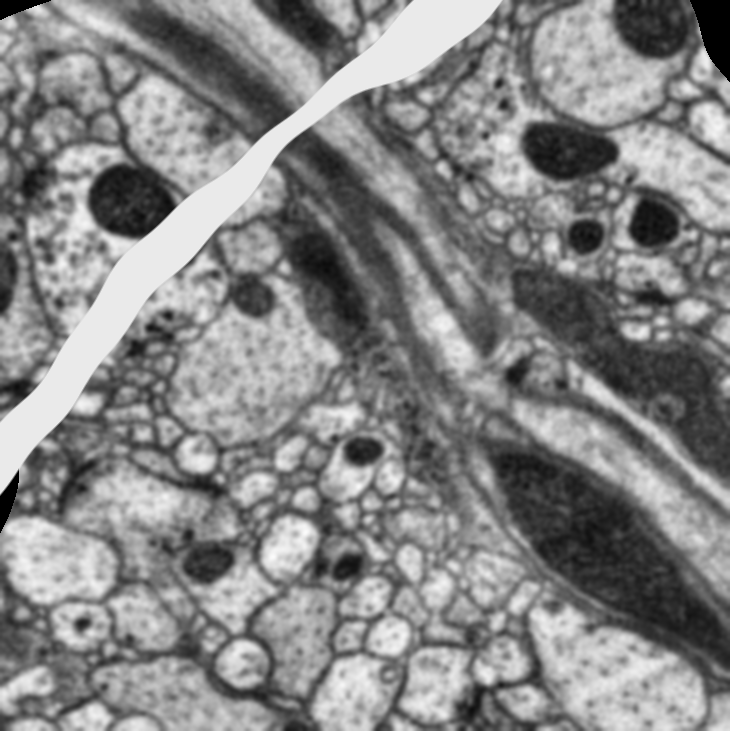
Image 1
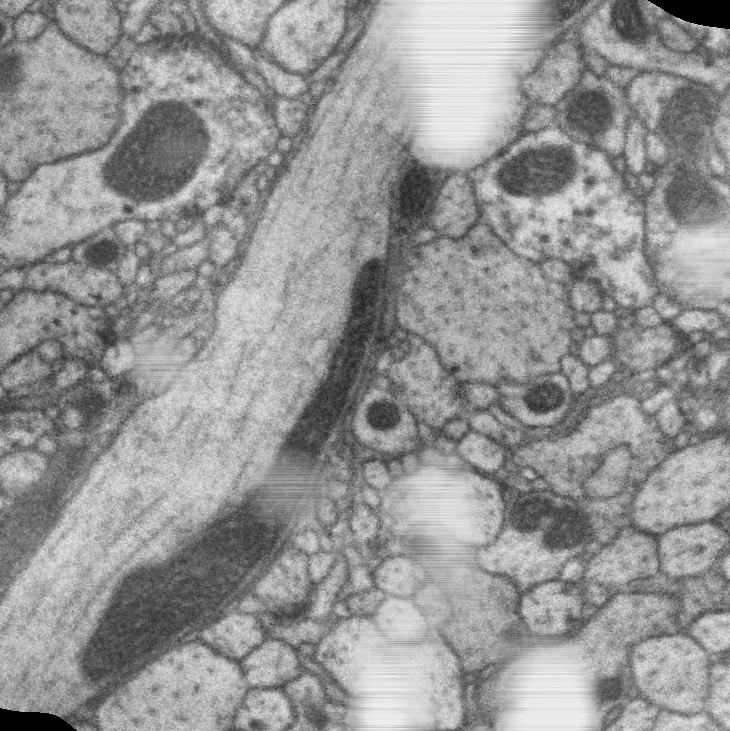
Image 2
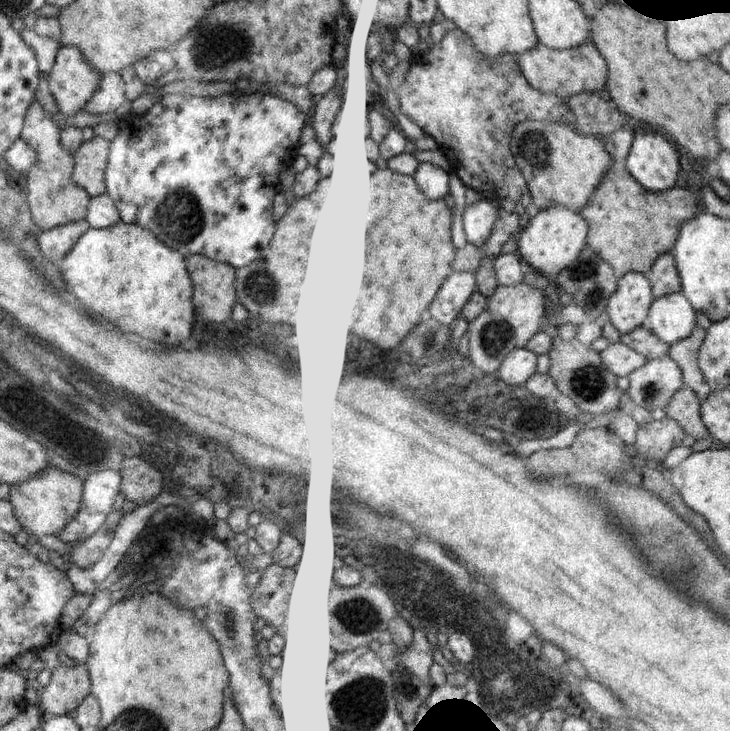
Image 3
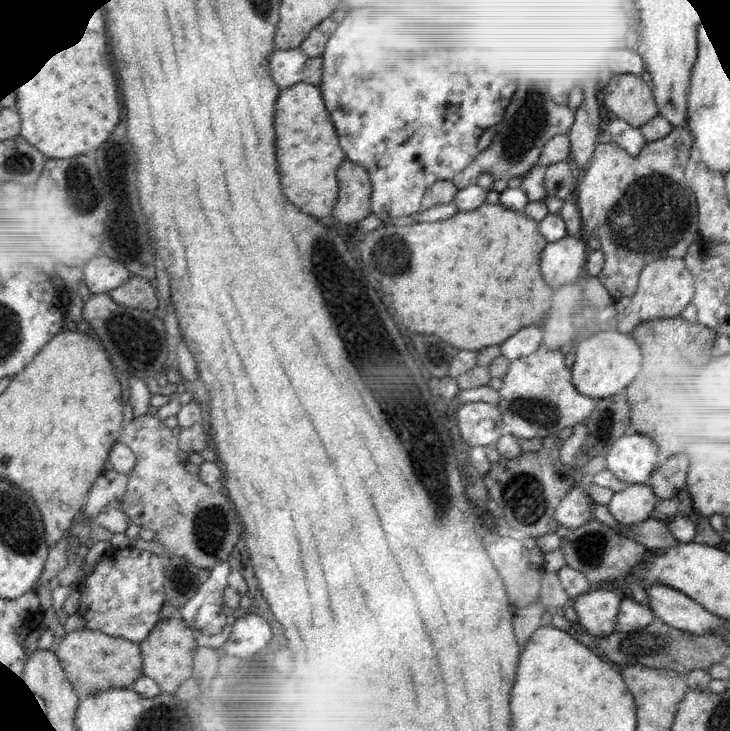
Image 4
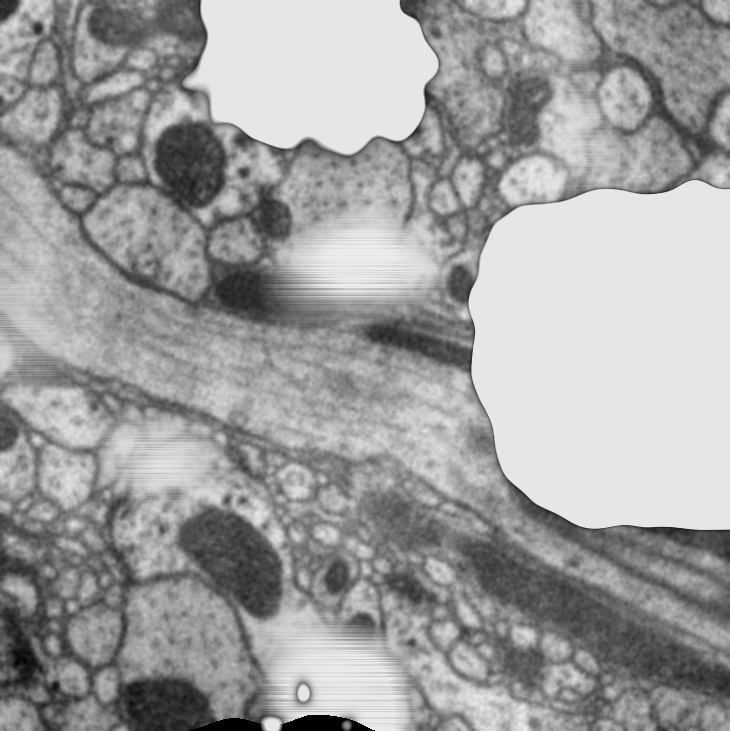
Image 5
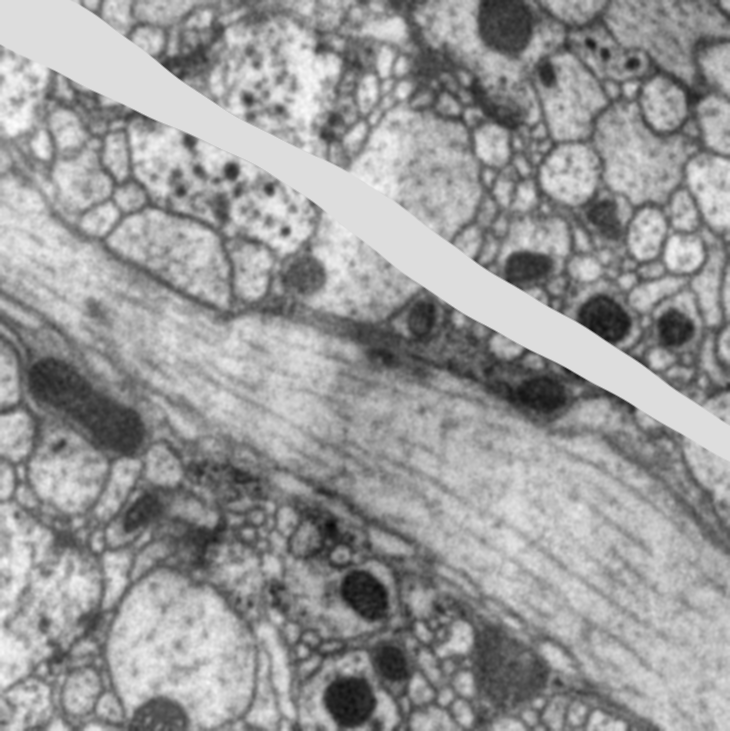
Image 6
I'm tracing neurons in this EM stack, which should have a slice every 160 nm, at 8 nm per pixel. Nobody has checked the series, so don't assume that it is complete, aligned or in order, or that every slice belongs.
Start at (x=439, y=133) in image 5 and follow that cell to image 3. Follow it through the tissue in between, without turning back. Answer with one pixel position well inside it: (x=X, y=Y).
(x=434, y=182)

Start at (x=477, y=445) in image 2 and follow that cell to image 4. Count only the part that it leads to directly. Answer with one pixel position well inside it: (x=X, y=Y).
(x=563, y=262)

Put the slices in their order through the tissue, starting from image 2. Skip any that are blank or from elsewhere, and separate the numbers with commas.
2, 5, 1, 3, 6, 4

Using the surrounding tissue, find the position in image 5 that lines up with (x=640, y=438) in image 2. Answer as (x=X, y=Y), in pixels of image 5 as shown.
(x=439, y=34)

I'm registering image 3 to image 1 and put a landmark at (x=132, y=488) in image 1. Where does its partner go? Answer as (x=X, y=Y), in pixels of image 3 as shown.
(x=443, y=114)

